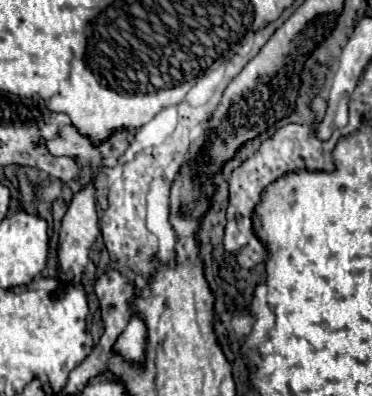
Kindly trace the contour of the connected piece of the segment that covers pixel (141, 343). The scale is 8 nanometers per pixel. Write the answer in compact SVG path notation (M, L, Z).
M132 316L126 330L120 334L114 350L130 362L144 362L146 348L146 326L138 316Z

